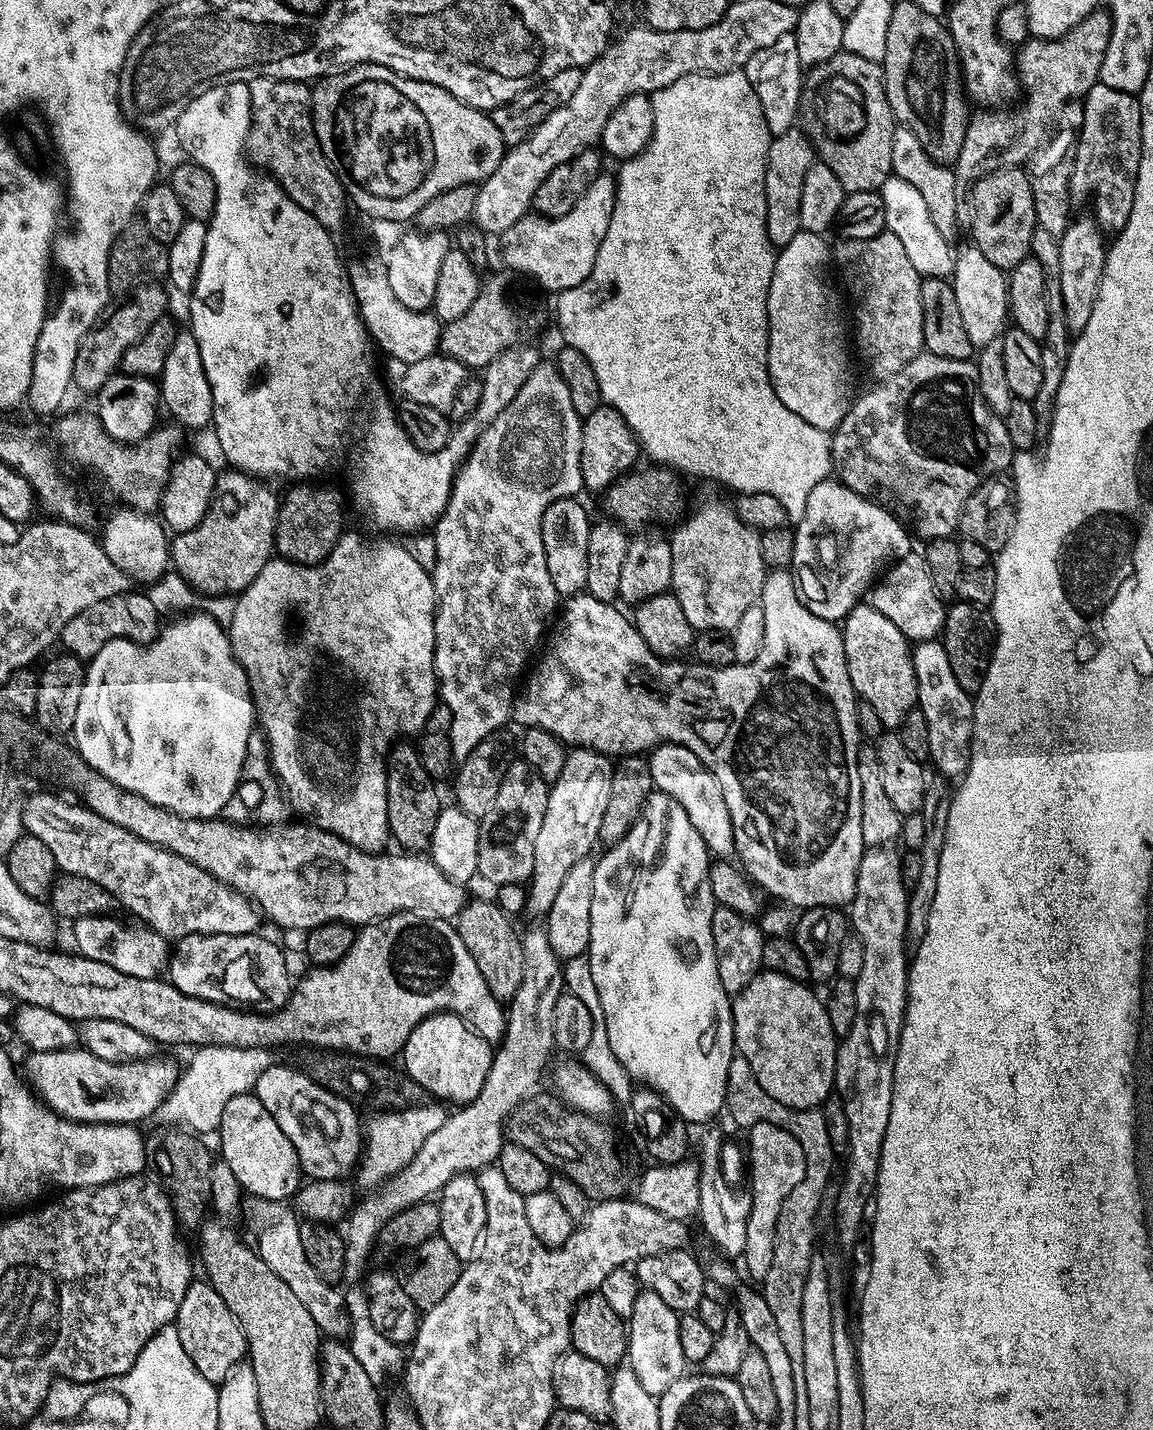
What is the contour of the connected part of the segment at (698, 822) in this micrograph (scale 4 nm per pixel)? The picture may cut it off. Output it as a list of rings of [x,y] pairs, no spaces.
[[[657,744],[651,749],[647,761],[655,791],[664,792],[674,798],[674,802],[678,802],[678,806],[686,810],[686,818],[694,822],[694,830],[698,830],[709,853],[720,858],[727,857],[734,848],[732,819],[722,798],[722,786],[718,786],[714,774],[710,774],[708,767],[681,744]]]

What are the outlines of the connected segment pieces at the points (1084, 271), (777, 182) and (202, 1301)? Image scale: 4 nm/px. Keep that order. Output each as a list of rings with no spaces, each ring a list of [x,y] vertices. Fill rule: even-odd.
[[[1091,215],[1078,216],[1069,223],[1067,230],[1062,234],[1062,256],[1058,258],[1060,267],[1058,290],[1064,303],[1062,315],[1072,330],[1084,328],[1086,322],[1090,320],[1090,310],[1094,308],[1094,298],[1098,294],[1098,282],[1102,278],[1106,251],[1106,236],[1100,225]]]
[[[794,126],[788,132],[775,137],[768,145],[766,174],[764,175],[764,193],[766,194],[766,234],[777,249],[786,246],[800,227],[800,198],[802,178],[814,162],[814,148],[809,137],[799,127]]]
[[[193,1282],[186,1290],[186,1298],[182,1298],[182,1306],[178,1306],[178,1314],[174,1321],[178,1330],[178,1339],[190,1362],[211,1384],[219,1386],[236,1363],[245,1359],[248,1343],[244,1337],[242,1326],[236,1315],[218,1298],[218,1290],[214,1290],[207,1282]]]

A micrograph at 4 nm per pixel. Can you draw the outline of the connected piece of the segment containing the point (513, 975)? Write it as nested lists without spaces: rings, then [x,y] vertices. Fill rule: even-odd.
[[[492,898],[469,899],[454,919],[455,935],[462,938],[466,950],[470,950],[470,958],[474,958],[478,970],[482,970],[482,978],[490,994],[501,1002],[511,1002],[522,984],[523,942],[521,933],[516,933],[512,922],[513,917],[505,913]]]

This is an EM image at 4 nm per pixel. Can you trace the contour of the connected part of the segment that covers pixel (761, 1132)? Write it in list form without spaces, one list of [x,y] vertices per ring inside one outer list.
[[[758,1122],[747,1129],[748,1168],[752,1171],[752,1209],[747,1223],[746,1244],[742,1255],[744,1268],[762,1282],[770,1262],[774,1262],[774,1230],[778,1210],[791,1192],[797,1191],[806,1174],[806,1154],[802,1154],[802,1142],[788,1128],[774,1122]]]

